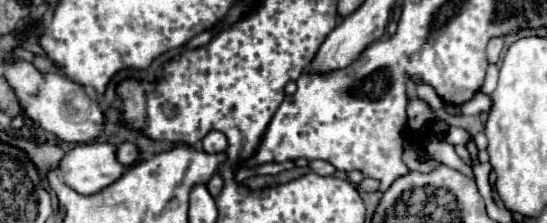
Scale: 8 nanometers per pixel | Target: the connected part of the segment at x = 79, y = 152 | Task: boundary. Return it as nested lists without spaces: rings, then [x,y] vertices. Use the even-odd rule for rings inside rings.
[[[91,143],[73,147],[59,165],[65,183],[81,195],[91,195],[117,181],[127,167],[117,161],[117,147]]]

